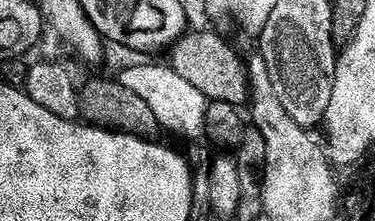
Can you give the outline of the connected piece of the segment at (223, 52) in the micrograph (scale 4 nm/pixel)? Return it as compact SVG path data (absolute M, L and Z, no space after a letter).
M189 31L176 44L174 48L176 61L171 61L170 67L190 86L202 90L202 94L211 101L230 103L235 106L243 106L249 103L252 96L252 82L250 68L244 60L219 36L216 32Z

